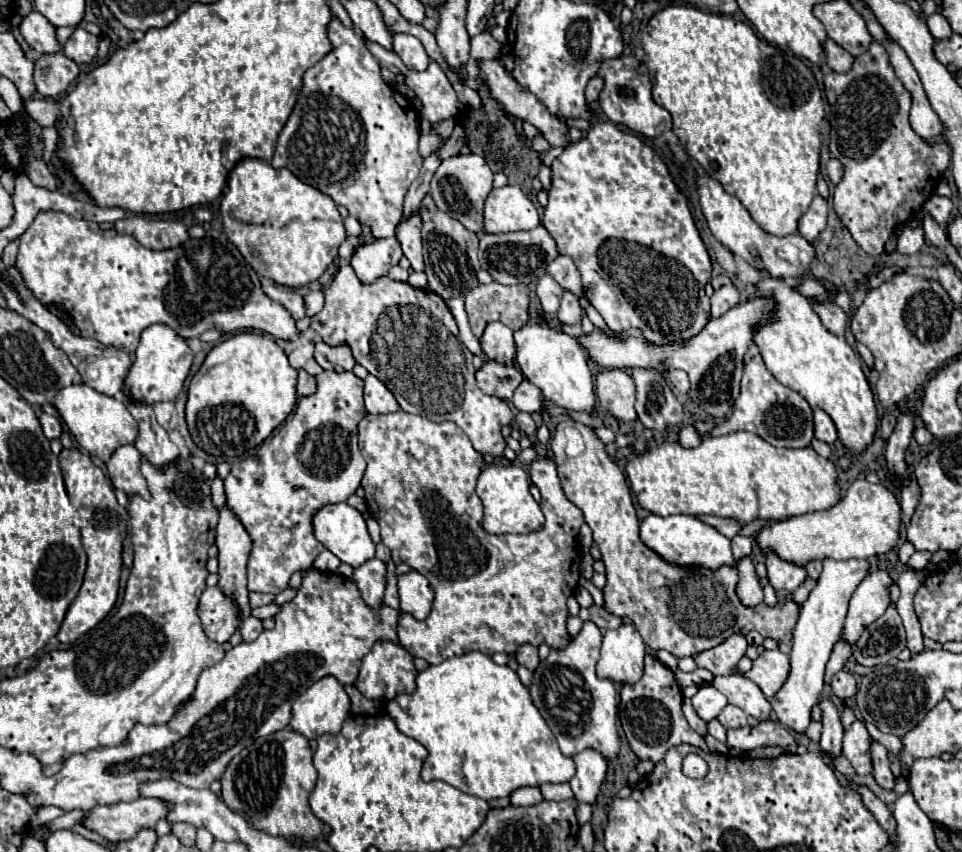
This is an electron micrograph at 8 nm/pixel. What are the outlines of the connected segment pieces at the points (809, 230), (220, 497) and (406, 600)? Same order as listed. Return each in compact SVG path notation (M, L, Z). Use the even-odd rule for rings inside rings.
M817 194L809 210L799 220L799 234L809 242L813 242L819 236L819 232L825 228L825 224L827 224L827 200Z
M216 476L211 484L211 498L213 505L218 509L225 505L225 491L224 491L224 482L219 476Z
M409 572L399 576L399 596L401 612L411 614L417 620L425 620L433 604L433 588L429 580L419 572Z

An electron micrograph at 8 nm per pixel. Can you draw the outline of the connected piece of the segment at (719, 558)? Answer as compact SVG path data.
M649 514L641 526L639 526L639 536L647 548L657 552L665 562L677 564L677 566L703 566L709 570L719 570L721 566L731 566L735 568L737 562L731 552L731 542L719 534L715 528L699 522L695 516L657 516Z

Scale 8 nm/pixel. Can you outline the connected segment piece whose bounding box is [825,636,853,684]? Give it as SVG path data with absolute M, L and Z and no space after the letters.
M841 636L841 638L835 642L833 652L831 652L831 658L829 658L829 662L827 662L827 670L825 670L825 684L829 684L829 682L831 682L833 674L837 674L839 670L843 670L845 662L851 658L851 652L853 652L851 644Z

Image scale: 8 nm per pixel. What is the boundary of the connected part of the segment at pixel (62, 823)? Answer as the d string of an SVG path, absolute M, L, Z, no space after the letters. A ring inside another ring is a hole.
M73 810L51 822L48 822L45 824L45 828L52 833L60 829L71 829L84 817L84 815L85 811L83 810Z

